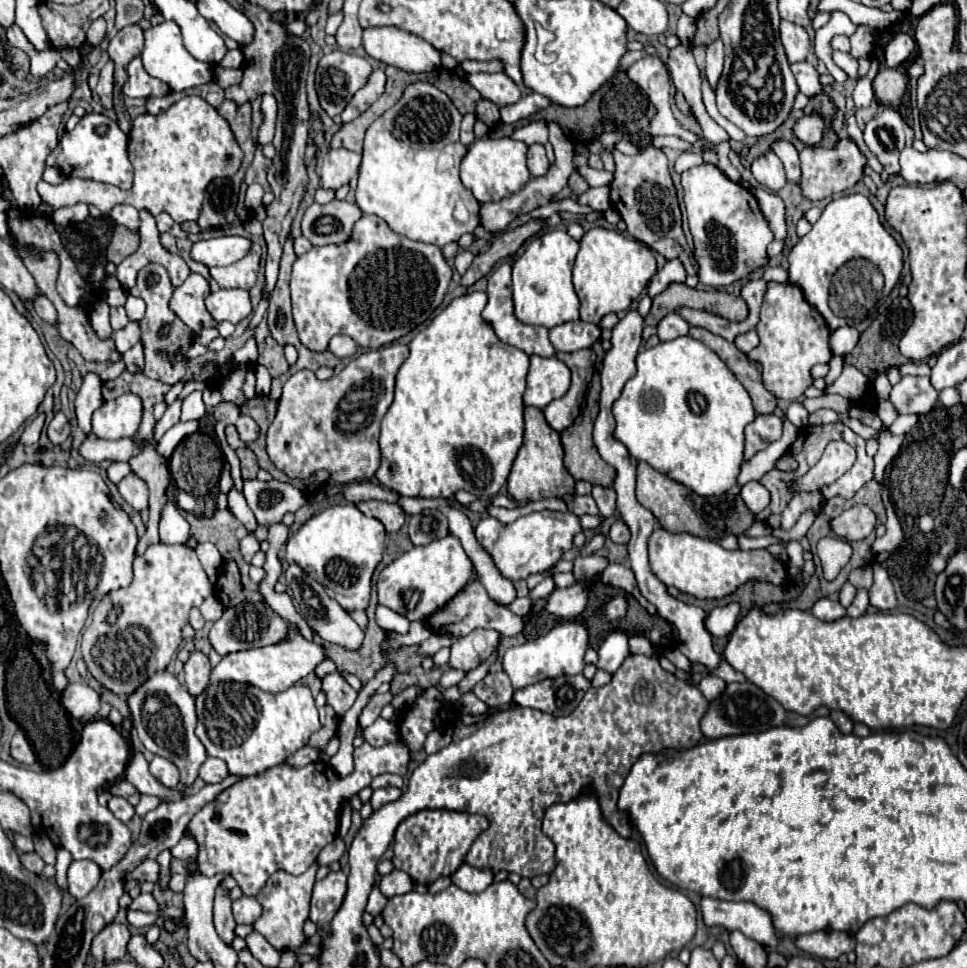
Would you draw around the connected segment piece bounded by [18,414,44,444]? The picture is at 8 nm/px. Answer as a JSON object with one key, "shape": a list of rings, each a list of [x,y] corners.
{"shape":[[[38,414],[32,424],[22,432],[20,436],[20,444],[36,444],[38,438],[40,438],[40,432],[42,432],[42,424],[44,424],[44,414]]]}

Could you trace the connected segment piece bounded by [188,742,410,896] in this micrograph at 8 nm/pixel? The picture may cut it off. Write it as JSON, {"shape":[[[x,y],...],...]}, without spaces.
{"shape":[[[364,742],[360,748],[354,748],[354,772],[346,778],[340,778],[332,772],[332,766],[322,762],[312,762],[300,770],[284,770],[284,766],[274,766],[264,772],[264,778],[248,776],[248,782],[236,782],[228,790],[220,792],[210,804],[206,804],[188,824],[192,836],[200,842],[200,872],[206,876],[216,876],[218,872],[226,872],[234,876],[242,892],[250,896],[258,896],[264,888],[270,874],[276,870],[284,870],[288,874],[302,874],[316,862],[318,852],[330,844],[338,834],[338,816],[340,808],[346,800],[358,794],[362,788],[370,786],[372,778],[380,774],[398,774],[404,776],[410,762],[410,750],[400,744],[392,742],[388,746],[374,748]]]}

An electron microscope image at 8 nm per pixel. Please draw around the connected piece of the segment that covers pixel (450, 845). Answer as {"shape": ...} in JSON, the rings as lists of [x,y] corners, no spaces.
{"shape":[[[422,810],[400,822],[392,848],[394,866],[410,874],[416,884],[430,886],[440,876],[452,876],[464,862],[472,842],[488,828],[486,816],[452,812],[452,810]]]}

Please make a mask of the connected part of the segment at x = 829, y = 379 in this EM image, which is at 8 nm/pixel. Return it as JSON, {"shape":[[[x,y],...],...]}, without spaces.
{"shape":[[[832,358],[830,362],[828,362],[828,366],[830,366],[830,372],[826,374],[826,384],[832,384],[838,376],[840,376],[840,372],[842,372],[842,368],[844,368],[844,358]]]}

